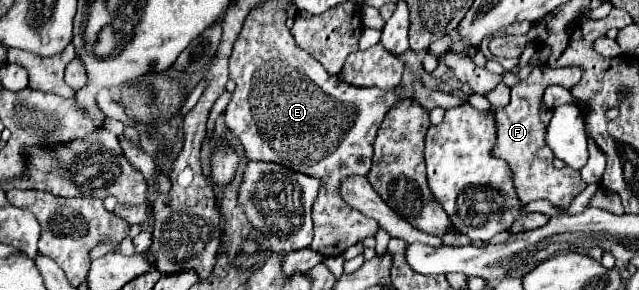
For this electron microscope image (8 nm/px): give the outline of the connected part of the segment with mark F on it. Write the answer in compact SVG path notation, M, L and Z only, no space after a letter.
M536 66L530 76L512 88L512 100L508 106L496 110L496 146L492 148L492 156L504 160L514 176L514 188L522 204L532 200L548 200L554 208L568 212L570 202L586 188L586 182L580 178L580 172L572 172L566 166L556 170L552 166L554 154L546 144L546 126L538 118L538 108L542 104L542 94L548 85L560 85L571 89L580 82L582 72L576 66L564 68L548 68Z

